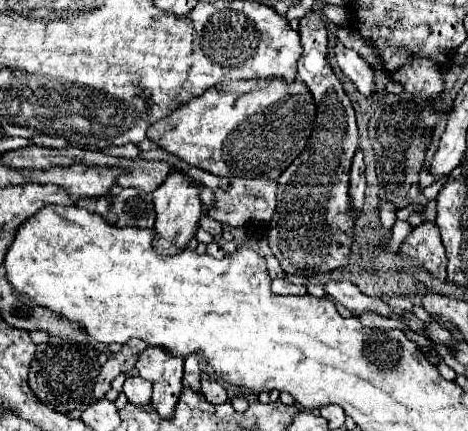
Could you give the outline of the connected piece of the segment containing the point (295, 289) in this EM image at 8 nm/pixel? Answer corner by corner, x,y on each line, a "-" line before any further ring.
275,278
275,280
271,282
271,292
277,294
277,296
289,296
289,294
307,294
307,288
305,288
305,286
289,284
289,282
285,282
283,278

